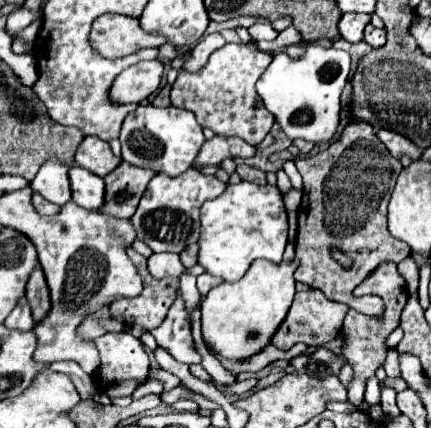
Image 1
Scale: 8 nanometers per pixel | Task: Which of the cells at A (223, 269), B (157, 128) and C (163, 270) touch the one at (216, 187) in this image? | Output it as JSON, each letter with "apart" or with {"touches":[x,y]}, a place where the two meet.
{"A":{"touches":[201,207]},"B":{"touches":[174,176]},"C":{"touches":[166,251]}}

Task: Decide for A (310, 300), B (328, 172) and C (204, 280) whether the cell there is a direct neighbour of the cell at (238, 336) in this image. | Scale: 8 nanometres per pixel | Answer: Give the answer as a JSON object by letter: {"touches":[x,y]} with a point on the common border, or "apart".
{"A":{"touches":[283,319]},"B":{"touches":[295,247]},"C":{"touches":[211,289]}}

